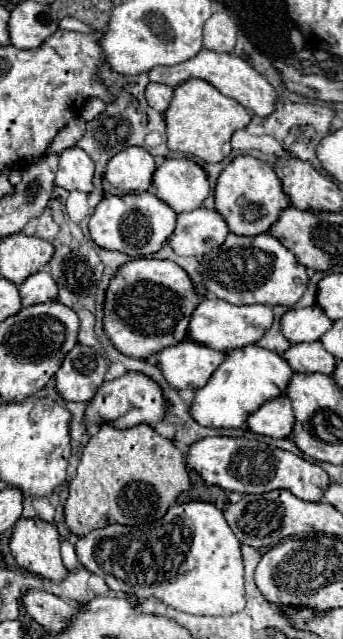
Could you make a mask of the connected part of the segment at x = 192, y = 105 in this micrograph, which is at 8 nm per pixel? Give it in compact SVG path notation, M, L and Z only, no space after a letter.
M189 80L175 88L175 96L165 112L167 146L179 154L191 154L203 162L221 162L231 154L231 136L235 130L247 128L251 122L249 110L237 100L223 96L205 80Z

